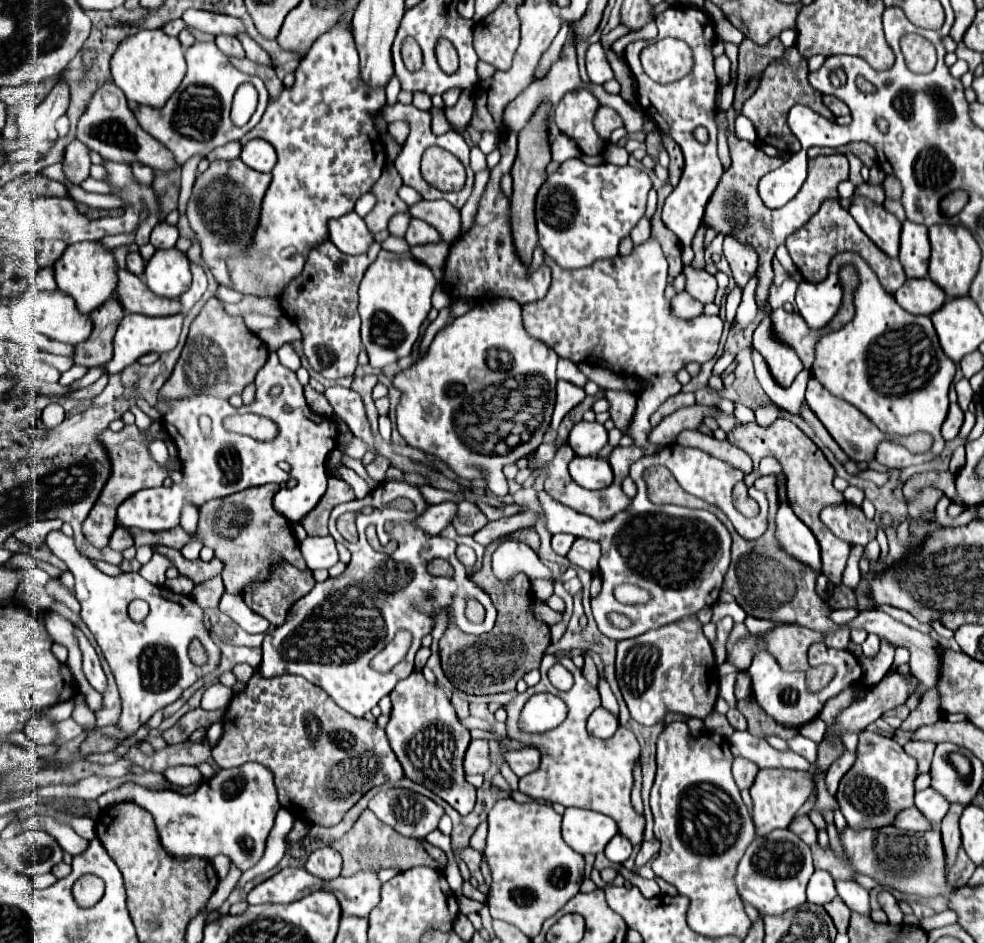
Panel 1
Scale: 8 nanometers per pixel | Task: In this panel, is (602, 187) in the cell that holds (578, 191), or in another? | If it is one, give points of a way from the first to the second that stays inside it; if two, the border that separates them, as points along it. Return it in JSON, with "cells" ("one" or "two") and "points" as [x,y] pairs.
{"cells":"one","points":[[590,188]]}

